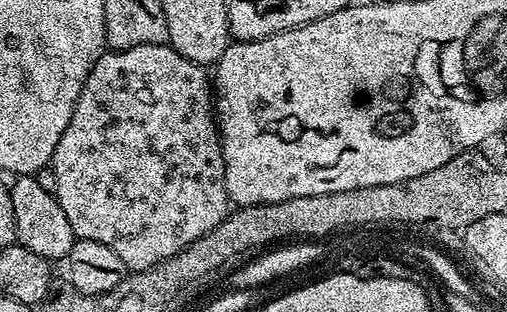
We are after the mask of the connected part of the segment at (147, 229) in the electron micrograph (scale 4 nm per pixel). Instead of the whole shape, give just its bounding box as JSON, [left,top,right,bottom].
[52,43,228,272]

